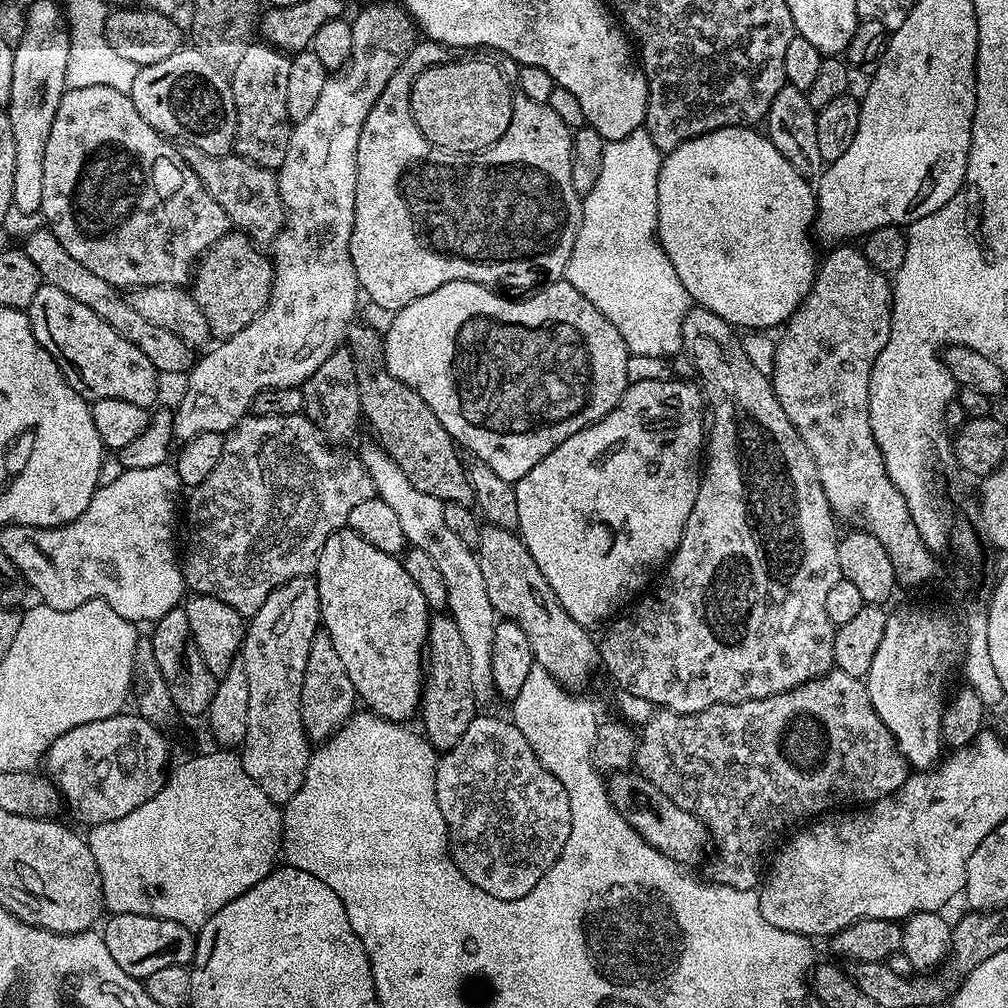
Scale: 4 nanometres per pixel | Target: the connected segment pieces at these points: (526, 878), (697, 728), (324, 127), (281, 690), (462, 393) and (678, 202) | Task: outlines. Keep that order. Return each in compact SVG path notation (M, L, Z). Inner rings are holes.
M476 715L474 722L470 722L466 734L462 734L462 738L458 738L458 746L443 753L436 761L436 797L438 798L438 810L442 810L442 818L446 818L448 847L453 862L470 882L478 886L478 890L486 890L486 894L494 894L494 898L499 900L513 900L530 894L530 890L534 890L534 886L538 886L538 882L542 882L546 870L550 870L550 866L554 866L554 862L560 857L566 846L566 838L570 838L570 822L572 821L570 798L566 798L566 790L562 790L562 782L558 782L558 778L554 778L554 774L550 774L550 770L546 770L542 766L542 762L538 762L534 750L530 750L530 742L526 742L522 730L518 730L508 718L499 720L496 716Z
M833 667L832 671L824 676L806 681L794 690L786 690L782 694L774 694L761 700L747 700L741 704L715 704L694 714L678 714L667 710L653 712L656 713L649 718L644 733L641 731L638 736L635 767L641 776L654 782L654 786L658 786L658 790L662 790L662 794L666 794L666 798L678 802L678 806L682 806L682 810L690 810L690 814L697 816L707 826L708 835L714 845L714 852L716 848L716 861L712 864L711 879L717 884L725 884L738 890L753 890L761 883L762 873L766 868L766 857L769 855L768 847L780 835L783 837L789 831L787 828L791 824L797 823L796 825L799 825L809 818L816 818L821 814L843 809L845 806L867 806L873 800L880 800L884 796L889 796L894 790L898 790L898 786L902 786L902 782L906 782L906 778L910 774L910 765L900 753L896 739L886 728L886 722L882 722L882 718L878 718L878 714L870 702L867 683L861 677L846 674L838 667Z
M392 2L392 4L368 4L357 14L356 20L353 19L351 21L351 25L352 50L348 54L344 67L333 71L329 75L326 86L322 86L322 94L318 98L318 103L308 117L293 123L292 133L290 134L290 146L286 146L286 162L282 162L282 166L278 170L280 197L284 203L284 211L286 213L286 227L276 235L276 239L270 248L272 294L264 309L247 326L242 330L238 330L238 334L221 339L217 343L220 344L217 348L209 347L203 353L205 356L201 360L199 357L193 363L186 376L188 389L185 390L184 397L180 400L180 405L174 408L172 417L172 430L177 441L193 440L198 434L206 434L207 432L228 433L239 420L243 420L245 416L249 415L254 398L262 390L267 388L300 388L308 381L310 374L314 374L314 370L318 370L318 366L322 366L322 362L326 362L326 358L330 358L330 354L334 354L336 349L345 343L348 328L357 319L358 305L361 303L362 293L358 278L354 274L354 262L350 262L350 234L354 230L354 198L356 197L356 183L358 182L358 174L356 173L356 167L358 166L358 138L362 135L362 124L366 122L366 114L370 114L374 102L378 102L378 94L382 94L382 90L386 90L386 82L390 82L390 78L394 78L394 70L398 70L398 66L402 66L406 54L410 54L410 50L418 42L418 29L416 21L398 2Z
M310 575L275 588L247 621L244 630L242 661L250 686L249 726L242 745L244 769L281 806L298 794L308 759L313 754L302 726L300 695L306 658L310 658L310 642L314 642L321 624L316 577Z
M563 278L557 280L555 284L541 287L523 298L507 300L504 296L507 295L487 288L485 284L462 282L461 280L446 282L446 286L438 286L438 290L410 302L410 306L406 306L396 313L390 330L383 333L384 357L388 372L394 374L394 378L398 378L398 382L410 386L410 390L419 394L422 402L426 402L426 406L430 406L430 410L434 410L434 414L438 418L438 422L442 422L446 434L450 434L450 438L455 440L465 453L482 458L482 462L486 462L486 466L490 466L490 470L494 470L494 474L498 474L498 478L506 478L506 482L515 485L516 481L521 480L526 474L530 474L530 470L534 470L534 466L538 466L538 462L542 462L542 458L546 458L546 454L550 454L550 450L554 450L562 442L566 442L566 438L578 434L578 430L598 422L606 414L610 414L610 410L614 410L614 406L618 406L618 402L624 397L624 392L629 385L626 362L630 353L626 342L622 342L622 334L618 334L614 322L610 322L606 318L606 314L602 314L594 306L590 306L590 302L586 302L586 298L582 298L582 294L578 294L578 290L574 290L574 286L570 286L568 281Z
M752 126L719 128L713 132L690 138L661 159L658 174L656 238L660 241L666 258L670 258L670 266L674 266L678 279L682 281L682 286L686 286L689 301L718 314L718 318L722 318L737 330L743 330L743 328L748 328L744 330L772 330L768 328L776 327L779 329L798 311L800 303L808 296L812 283L816 281L818 267L818 255L816 256L815 250L812 249L813 237L810 235L816 223L816 193L813 185L809 177L798 174L798 170L794 170L794 166L790 166L790 162L782 158L782 154L763 131L756 131L760 130Z

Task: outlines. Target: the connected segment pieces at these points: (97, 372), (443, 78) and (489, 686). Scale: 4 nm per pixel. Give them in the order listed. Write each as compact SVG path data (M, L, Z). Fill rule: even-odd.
M41 283L34 302L26 309L34 338L58 362L66 382L79 396L91 402L102 398L122 398L134 406L151 409L156 400L156 367L134 346L126 342L114 326L102 322L90 306L76 302L58 286Z
M449 60L427 68L411 88L411 116L422 134L431 144L438 145L449 152L482 152L493 145L506 132L513 116L513 89L501 70L486 60Z
M369 442L358 455L366 466L370 478L374 478L376 494L386 506L394 509L398 522L402 525L404 539L411 547L430 554L430 562L438 566L438 574L442 574L442 582L446 582L448 591L447 611L462 634L466 650L470 654L470 682L474 685L477 705L484 706L497 699L494 686L494 670L490 667L490 656L494 650L494 630L498 617L494 606L490 606L490 598L486 594L486 586L482 583L482 566L478 566L473 549L466 546L446 527L446 518L442 515L445 503L430 494L422 494L417 490L410 478L402 474L402 466L386 454L386 450L375 442Z

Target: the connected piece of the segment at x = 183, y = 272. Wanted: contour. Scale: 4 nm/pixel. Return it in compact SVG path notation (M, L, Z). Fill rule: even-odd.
M110 86L68 88L62 102L58 102L58 114L54 114L54 126L50 126L50 138L46 142L46 162L42 162L42 206L38 212L39 215L44 215L43 223L54 234L54 238L62 242L62 247L66 249L66 254L70 254L70 258L82 262L86 270L98 274L98 278L106 278L106 282L110 282L115 288L139 290L159 284L187 285L200 257L230 231L228 216L222 206L218 206L218 202L210 198L208 188L198 178L198 174L194 174L178 148L176 152L175 147L177 145L171 139L161 136L158 130L154 130L154 126L150 126L150 122L146 122L146 118L142 118L142 114L138 114L131 95L127 92L110 90Z

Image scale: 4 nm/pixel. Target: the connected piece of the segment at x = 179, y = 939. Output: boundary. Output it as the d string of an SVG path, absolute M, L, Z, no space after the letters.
M112 914L103 924L102 935L106 950L110 950L114 962L118 962L126 974L137 978L155 974L166 966L191 965L196 953L196 936L186 930L186 926L166 918L154 918L146 914Z

